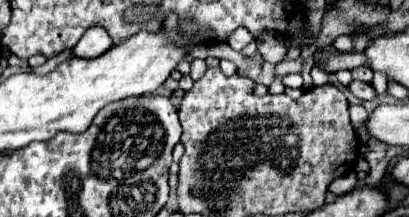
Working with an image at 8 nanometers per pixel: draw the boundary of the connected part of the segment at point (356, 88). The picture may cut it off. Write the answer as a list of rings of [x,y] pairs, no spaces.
[[[354,80],[354,82],[350,84],[350,92],[352,92],[356,98],[360,98],[360,100],[374,100],[374,96],[376,96],[374,86],[372,86],[372,84],[366,84],[366,82],[360,82],[360,80]]]

